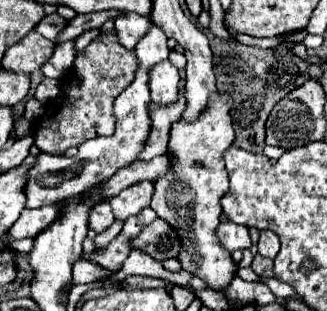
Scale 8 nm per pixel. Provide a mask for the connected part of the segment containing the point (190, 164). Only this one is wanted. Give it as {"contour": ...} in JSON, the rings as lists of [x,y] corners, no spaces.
{"contour":[[[215,92],[209,96],[209,104],[197,120],[177,120],[171,124],[171,140],[167,148],[167,154],[171,156],[171,170],[163,178],[155,180],[151,200],[151,208],[177,232],[181,240],[177,254],[181,270],[201,278],[207,288],[217,292],[225,292],[237,270],[231,252],[225,250],[215,236],[223,212],[221,198],[225,196],[225,190],[229,190],[223,152],[235,140],[233,120],[229,114],[231,106],[233,102],[225,92]]]}

